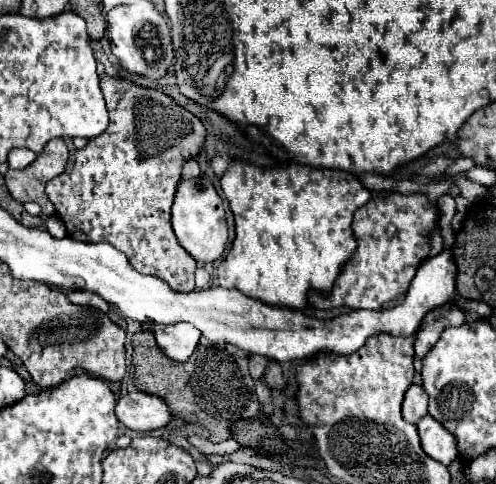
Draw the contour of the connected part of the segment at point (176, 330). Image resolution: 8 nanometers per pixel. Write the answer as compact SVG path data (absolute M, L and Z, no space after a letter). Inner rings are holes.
M184 322L172 326L154 326L154 334L160 350L176 362L188 360L200 340L200 332Z

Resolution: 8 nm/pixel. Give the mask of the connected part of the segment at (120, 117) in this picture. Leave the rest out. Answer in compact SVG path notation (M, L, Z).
M102 76L100 88L110 114L108 128L76 152L72 172L50 180L46 194L54 204L58 218L66 224L66 232L72 240L108 242L126 254L134 270L162 278L176 292L192 292L196 260L178 244L170 224L170 208L180 182L182 164L200 152L206 138L206 128L194 114L178 106L160 90L140 88L128 80L110 76Z

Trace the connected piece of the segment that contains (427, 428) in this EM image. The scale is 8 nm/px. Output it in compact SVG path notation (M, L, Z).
M424 416L418 424L418 436L422 442L422 450L434 458L436 462L442 462L444 466L448 466L452 460L456 460L458 450L456 450L456 440L452 434L448 434L448 430L440 424L434 422L434 418Z

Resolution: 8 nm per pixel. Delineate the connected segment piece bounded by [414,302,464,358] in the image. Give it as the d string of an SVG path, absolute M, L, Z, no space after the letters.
M444 304L436 310L432 310L424 322L420 324L420 328L416 330L414 338L414 354L418 358L424 358L424 354L434 346L434 342L438 342L440 334L450 328L450 326L462 326L464 324L464 312L454 304Z

